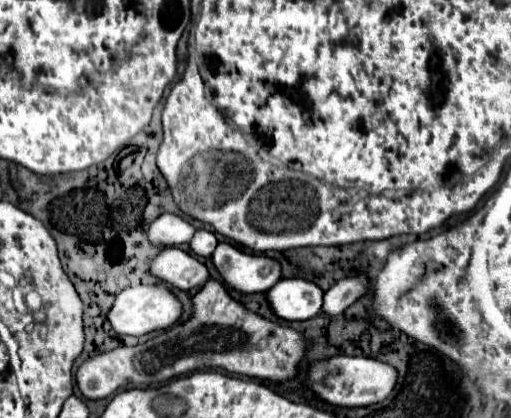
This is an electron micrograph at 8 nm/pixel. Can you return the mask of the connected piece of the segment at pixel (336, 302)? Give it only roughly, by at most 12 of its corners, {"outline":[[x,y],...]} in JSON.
{"outline":[[367,277],[337,281],[325,295],[321,313],[339,317],[367,291]]}

